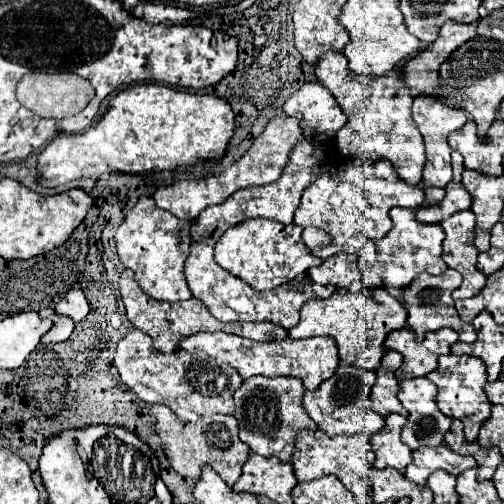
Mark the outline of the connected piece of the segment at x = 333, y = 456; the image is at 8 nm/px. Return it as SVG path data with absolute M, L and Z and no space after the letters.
M301 430L301 434L297 434L295 450L291 456L297 480L313 480L325 474L335 474L355 496L371 494L371 482L365 472L373 466L375 454L369 446L369 438L371 438L369 434L329 438L321 430Z

